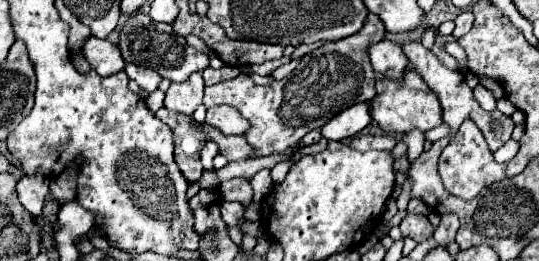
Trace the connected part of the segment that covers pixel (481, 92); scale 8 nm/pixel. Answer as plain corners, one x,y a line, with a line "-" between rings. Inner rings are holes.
478,84
476,88
473,89
473,93
484,110
493,111
496,108
496,100
490,90

